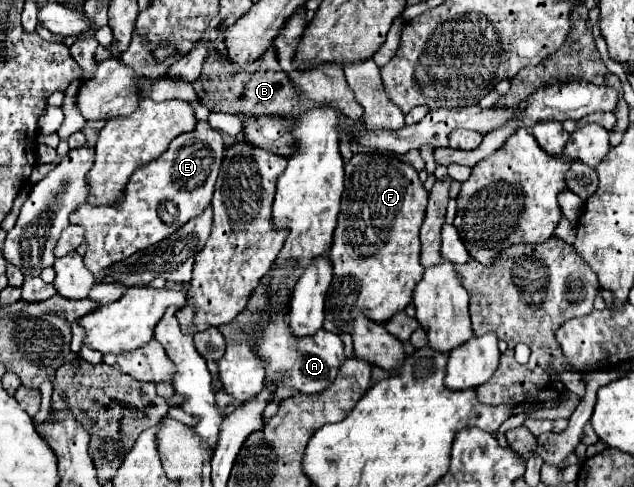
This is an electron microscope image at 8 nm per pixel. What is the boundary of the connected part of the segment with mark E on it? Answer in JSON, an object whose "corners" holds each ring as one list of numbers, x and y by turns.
{"corners":[[200,121,196,123,194,131,176,137,166,153,136,169,126,185,122,203,100,207,82,203,70,215,70,223,86,229,88,251,84,265,98,281,102,281,106,267,166,239,170,233,174,233,174,229,182,227,192,217,198,217,210,205,214,183,224,159,224,149,226,145,222,135,214,131,208,121]]}

